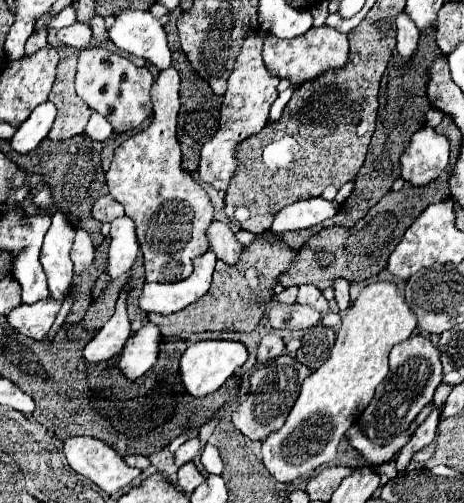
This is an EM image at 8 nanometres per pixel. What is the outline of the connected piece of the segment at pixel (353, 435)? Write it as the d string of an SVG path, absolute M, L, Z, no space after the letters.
M353 425L347 431L347 437L349 437L351 445L365 457L365 461L369 465L381 465L385 461L391 461L399 453L399 449L409 441L409 431L405 431L399 437L395 437L395 441L391 441L389 445L375 445L375 443L371 443L365 437L365 433L361 433L361 429L357 425Z

